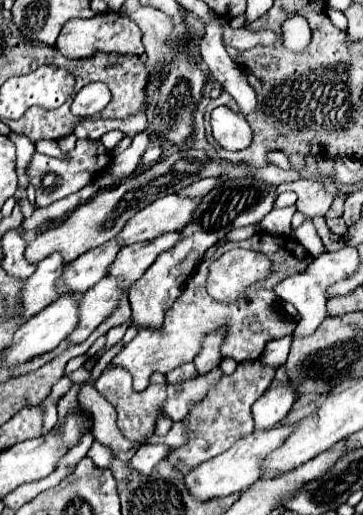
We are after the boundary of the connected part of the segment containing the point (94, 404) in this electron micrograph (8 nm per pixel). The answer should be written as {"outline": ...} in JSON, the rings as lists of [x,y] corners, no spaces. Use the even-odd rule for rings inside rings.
{"outline":[[[85,384],[79,392],[79,402],[83,408],[91,410],[93,414],[93,436],[97,442],[101,442],[103,446],[107,446],[115,458],[129,462],[133,458],[133,454],[139,450],[139,442],[131,442],[127,440],[117,424],[115,424],[115,408],[111,404],[107,404],[107,400],[91,386]]]}

